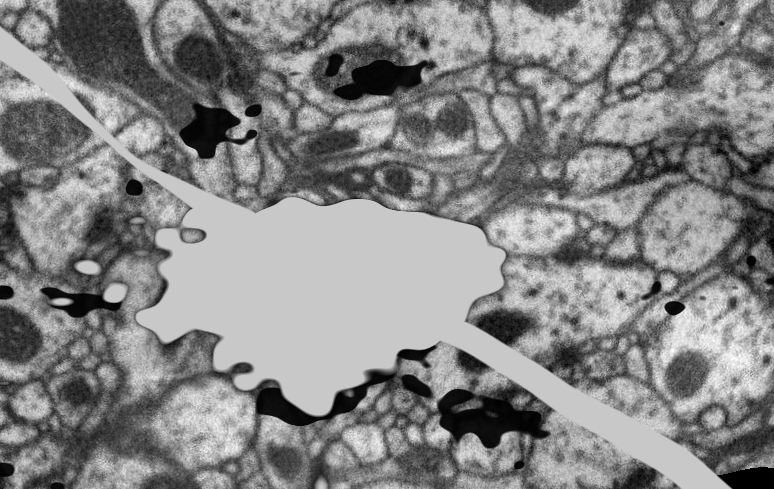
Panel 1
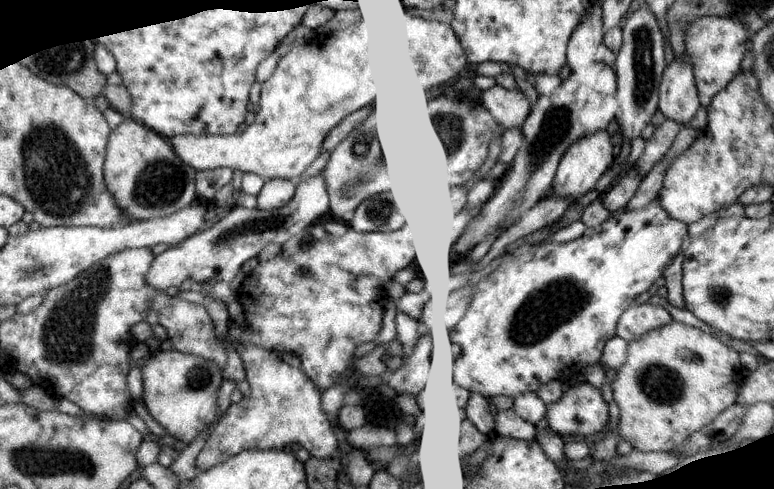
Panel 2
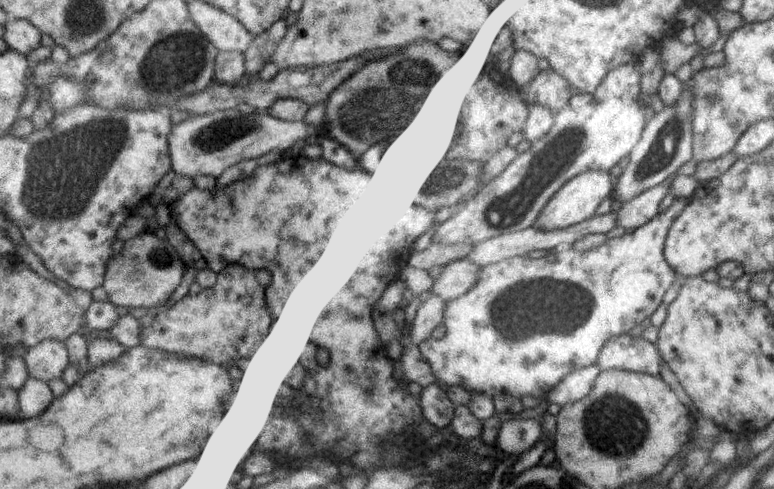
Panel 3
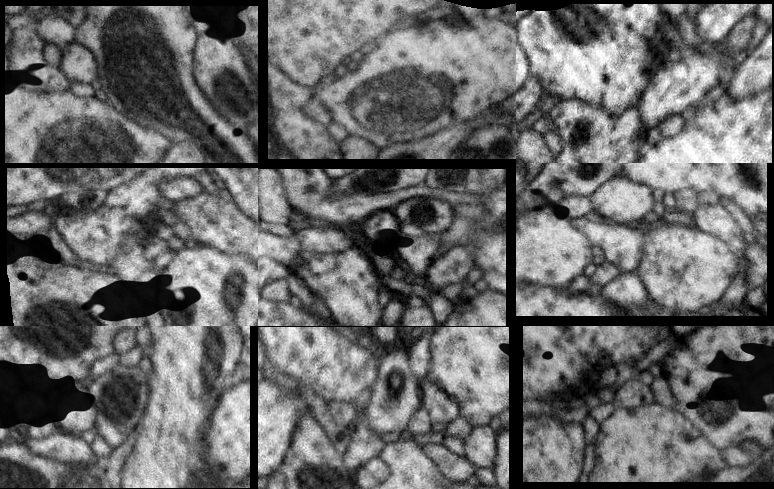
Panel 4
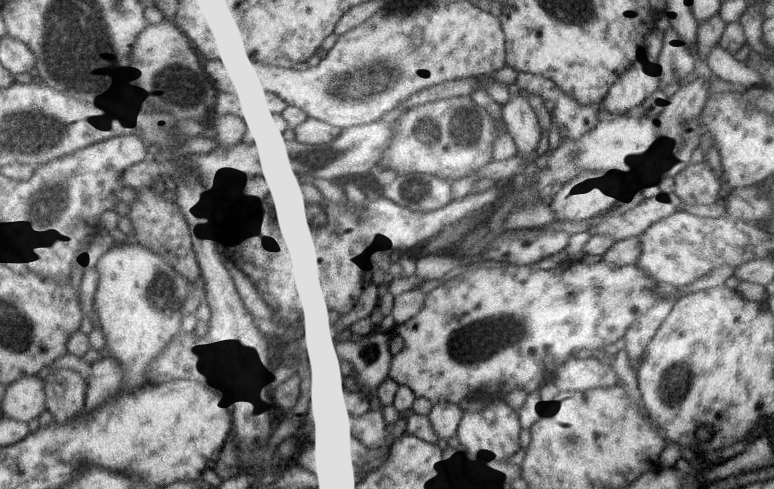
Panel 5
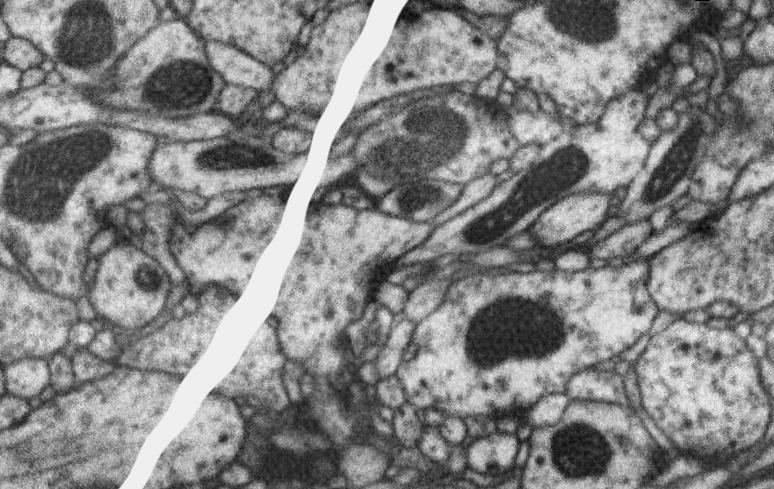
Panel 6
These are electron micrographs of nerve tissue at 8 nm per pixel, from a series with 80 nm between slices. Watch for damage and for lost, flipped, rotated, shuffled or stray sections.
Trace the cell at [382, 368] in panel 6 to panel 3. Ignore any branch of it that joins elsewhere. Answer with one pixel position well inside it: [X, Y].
[430, 313]

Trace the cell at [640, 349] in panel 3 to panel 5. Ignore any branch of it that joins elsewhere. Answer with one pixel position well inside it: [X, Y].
[578, 375]

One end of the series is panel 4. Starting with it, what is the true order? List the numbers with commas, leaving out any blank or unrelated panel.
4, 1, 5, 2, 6, 3

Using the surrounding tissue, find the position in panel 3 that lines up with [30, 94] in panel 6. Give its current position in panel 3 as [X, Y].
[38, 78]

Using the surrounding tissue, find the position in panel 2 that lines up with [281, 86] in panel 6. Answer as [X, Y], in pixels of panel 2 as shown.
[249, 152]

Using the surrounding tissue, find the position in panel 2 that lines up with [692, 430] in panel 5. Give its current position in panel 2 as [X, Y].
[757, 322]

